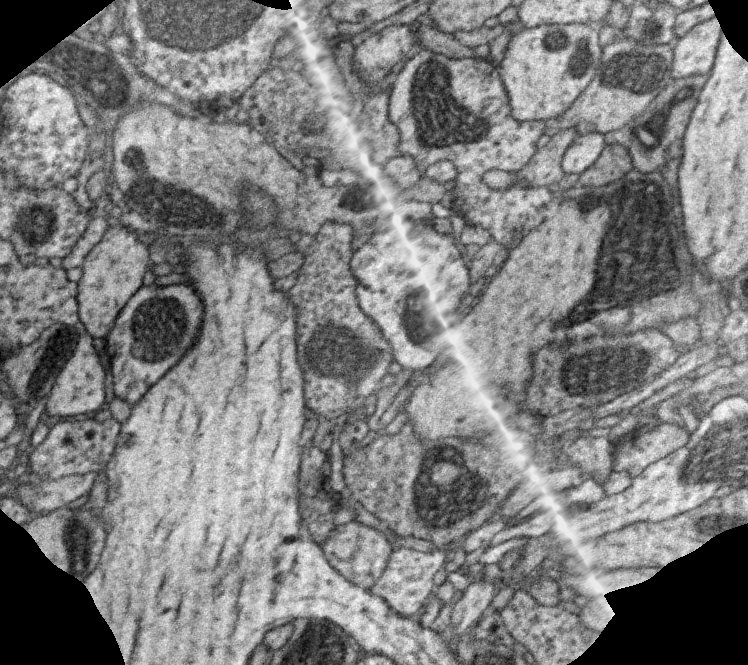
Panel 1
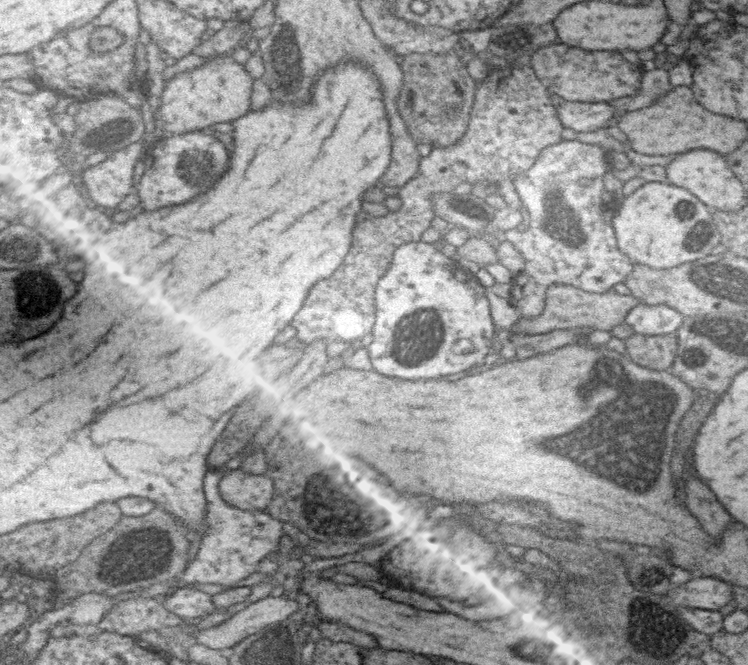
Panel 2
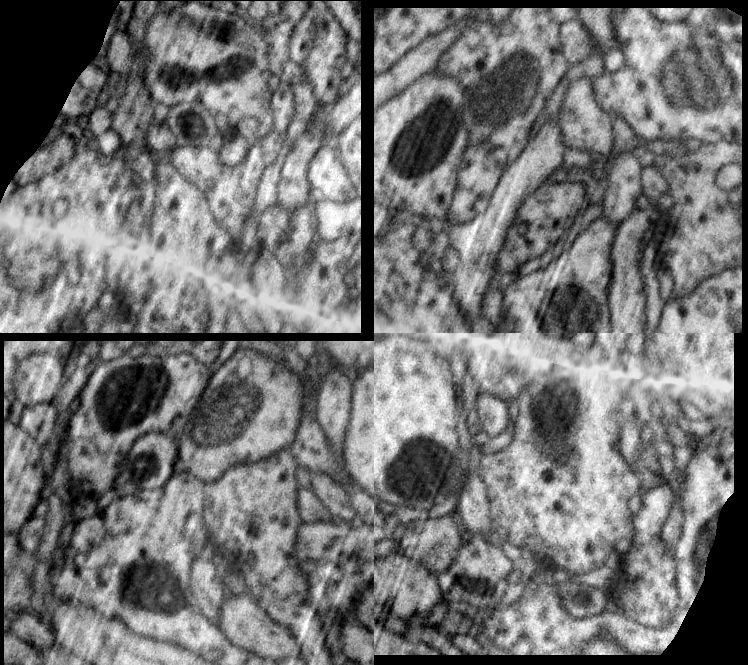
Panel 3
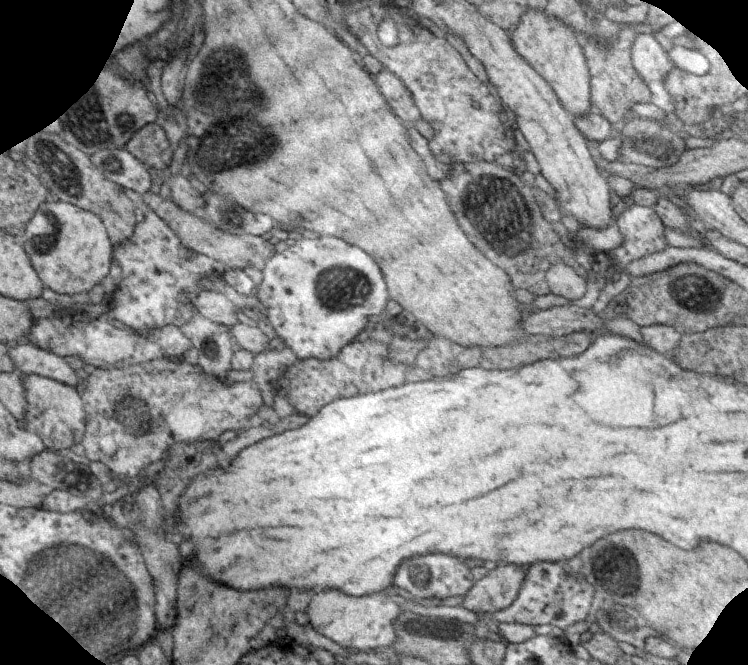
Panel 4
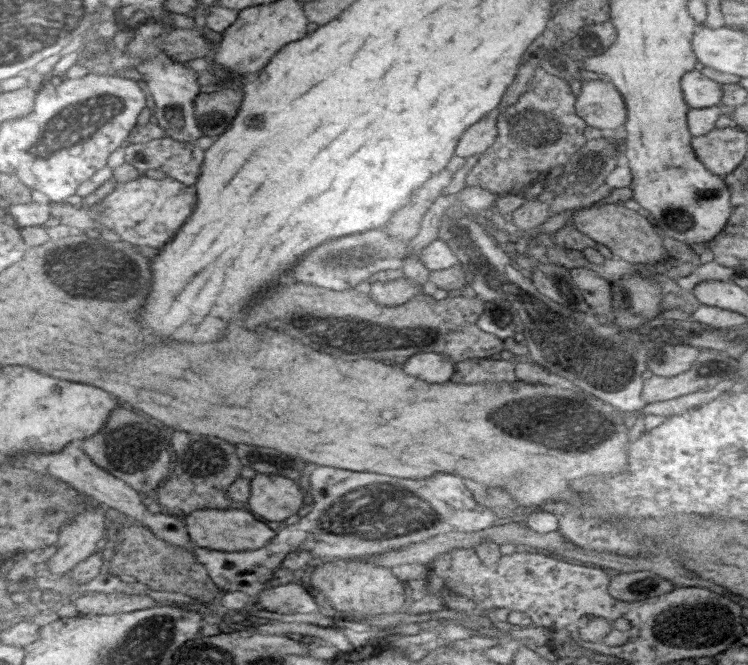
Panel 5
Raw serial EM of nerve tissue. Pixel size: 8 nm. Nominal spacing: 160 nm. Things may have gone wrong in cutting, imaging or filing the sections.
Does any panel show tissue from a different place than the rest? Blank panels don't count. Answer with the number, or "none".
3

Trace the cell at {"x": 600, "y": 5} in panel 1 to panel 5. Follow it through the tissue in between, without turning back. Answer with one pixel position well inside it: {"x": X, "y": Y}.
{"x": 720, "y": 151}

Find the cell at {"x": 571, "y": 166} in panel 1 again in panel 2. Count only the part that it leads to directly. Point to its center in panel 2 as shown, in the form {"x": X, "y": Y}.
{"x": 646, "y": 320}

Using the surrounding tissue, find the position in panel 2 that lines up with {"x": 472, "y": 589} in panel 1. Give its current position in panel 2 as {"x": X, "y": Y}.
{"x": 306, "y": 589}

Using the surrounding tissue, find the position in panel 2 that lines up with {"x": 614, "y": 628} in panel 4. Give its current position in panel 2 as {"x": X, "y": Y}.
{"x": 15, "y": 235}

